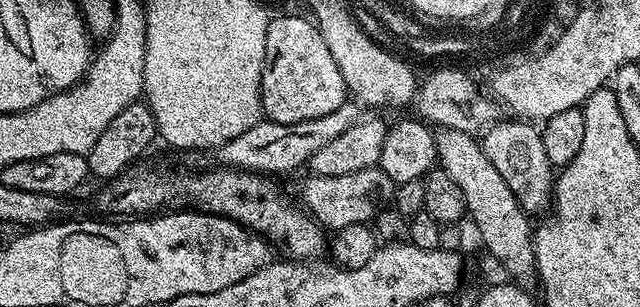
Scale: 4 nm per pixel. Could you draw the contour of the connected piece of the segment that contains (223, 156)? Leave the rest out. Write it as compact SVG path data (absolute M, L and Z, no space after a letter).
M347 100L336 112L328 112L328 116L316 116L316 120L300 120L300 124L276 124L269 120L260 120L248 132L240 132L236 140L228 140L213 151L217 165L232 170L250 170L253 174L279 176L289 170L305 167L324 144L336 140L336 136L352 128L363 117L364 110L359 103Z

